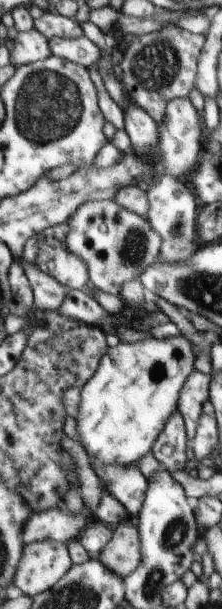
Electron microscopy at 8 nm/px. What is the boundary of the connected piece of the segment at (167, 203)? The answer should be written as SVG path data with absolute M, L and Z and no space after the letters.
M167 174L156 178L151 182L149 189L151 200L151 213L149 219L158 232L164 237L164 247L162 249L163 262L184 262L195 249L195 230L197 217L197 203L191 191L179 181L178 178Z

